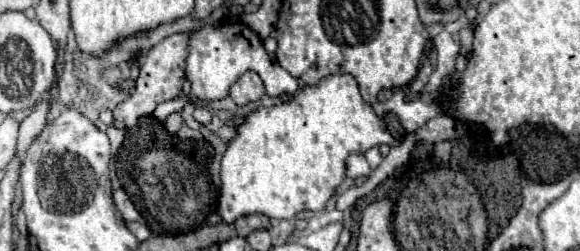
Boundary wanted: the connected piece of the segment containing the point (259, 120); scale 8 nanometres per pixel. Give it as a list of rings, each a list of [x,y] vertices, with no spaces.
[[[328,76],[318,86],[306,86],[290,102],[282,102],[272,108],[258,108],[238,128],[238,136],[230,142],[221,160],[221,187],[218,214],[222,222],[232,224],[248,214],[266,214],[268,218],[294,218],[302,210],[322,210],[340,186],[346,172],[346,156],[358,152],[364,154],[372,146],[390,144],[396,146],[396,138],[382,128],[372,106],[360,96],[354,76]]]

